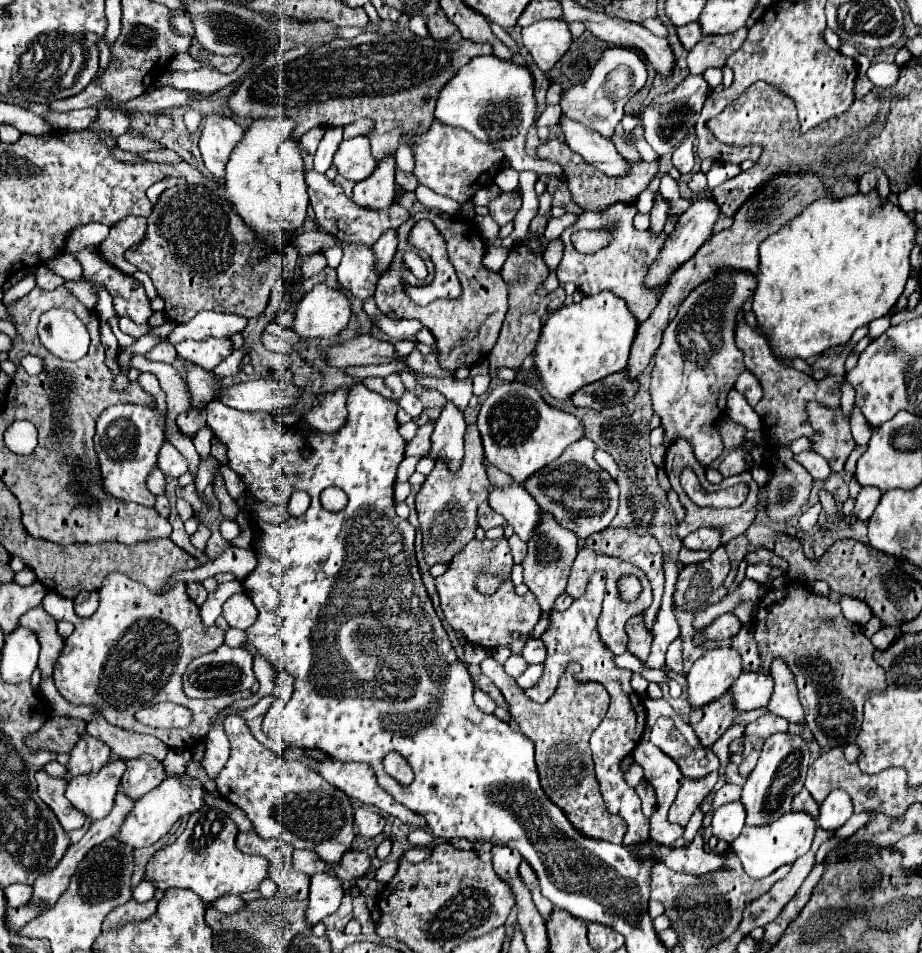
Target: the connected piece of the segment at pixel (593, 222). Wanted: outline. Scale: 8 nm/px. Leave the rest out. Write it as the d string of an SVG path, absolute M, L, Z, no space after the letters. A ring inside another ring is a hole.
M615 204L615 206L607 208L605 212L581 212L577 216L577 222L561 234L563 258L557 266L557 278L561 284L567 284L567 282L577 284L577 288L583 294L599 294L603 290L613 292L615 296L623 298L627 302L627 308L633 312L633 316L639 322L643 322L651 314L651 308L655 308L661 292L665 290L665 286L663 286L663 288L659 288L659 292L647 292L647 288L643 288L643 276L647 274L651 260L655 260L655 256L659 254L659 244L663 244L663 238L667 238L667 236L661 234L659 238L653 238L647 230L645 232L635 230L633 228L635 212L637 212L637 208L633 204ZM579 228L609 230L613 234L613 238L605 248L601 248L593 254L581 254L571 244L571 234Z

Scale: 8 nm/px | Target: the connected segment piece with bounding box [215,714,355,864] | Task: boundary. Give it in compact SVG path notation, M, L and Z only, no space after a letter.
M227 716L225 732L231 742L231 758L215 778L219 794L247 814L263 840L277 838L293 848L313 850L329 864L339 864L339 856L351 848L355 838L353 808L345 792L327 784L305 764L267 750L251 736L251 730L241 716Z

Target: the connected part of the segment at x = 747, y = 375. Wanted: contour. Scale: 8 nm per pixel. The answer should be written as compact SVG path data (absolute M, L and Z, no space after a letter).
M743 370L743 372L739 374L739 378L737 378L737 382L735 382L735 388L747 398L747 402L749 402L751 406L755 406L755 404L761 400L761 396L763 396L763 390L761 390L759 380L757 380L749 370Z

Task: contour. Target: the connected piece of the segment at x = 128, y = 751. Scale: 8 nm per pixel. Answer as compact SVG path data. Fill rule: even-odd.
M101 716L95 722L89 722L87 732L91 736L95 736L97 740L105 742L115 756L127 758L127 760L149 754L149 756L157 758L159 762L163 762L167 756L167 750L169 750L159 738L147 736L147 734L133 734L123 728L111 726Z

